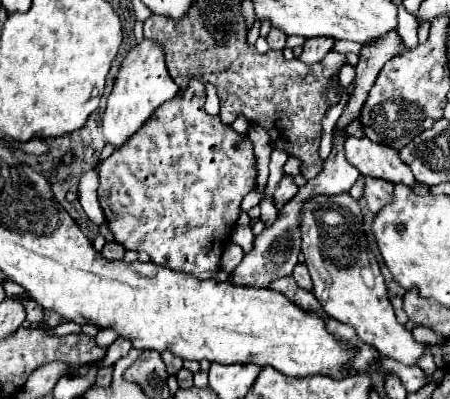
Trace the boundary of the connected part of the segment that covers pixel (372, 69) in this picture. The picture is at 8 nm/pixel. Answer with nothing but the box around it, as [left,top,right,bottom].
[337,37,399,127]

